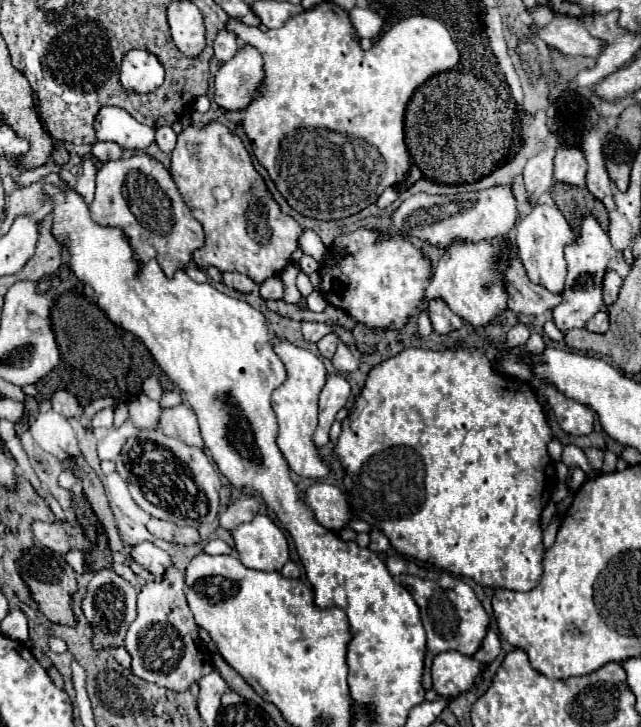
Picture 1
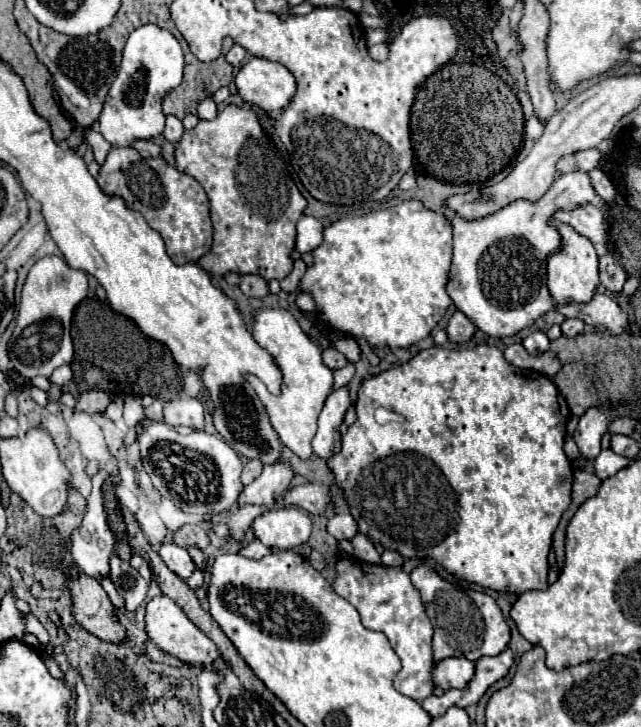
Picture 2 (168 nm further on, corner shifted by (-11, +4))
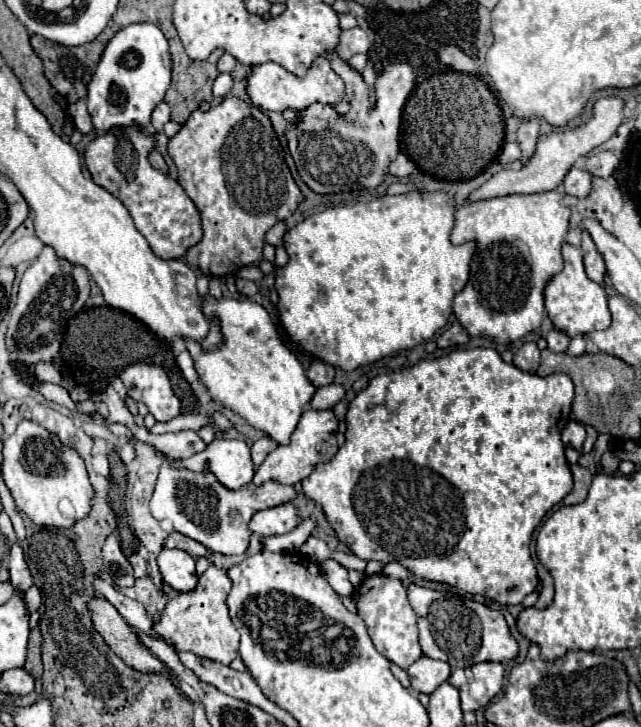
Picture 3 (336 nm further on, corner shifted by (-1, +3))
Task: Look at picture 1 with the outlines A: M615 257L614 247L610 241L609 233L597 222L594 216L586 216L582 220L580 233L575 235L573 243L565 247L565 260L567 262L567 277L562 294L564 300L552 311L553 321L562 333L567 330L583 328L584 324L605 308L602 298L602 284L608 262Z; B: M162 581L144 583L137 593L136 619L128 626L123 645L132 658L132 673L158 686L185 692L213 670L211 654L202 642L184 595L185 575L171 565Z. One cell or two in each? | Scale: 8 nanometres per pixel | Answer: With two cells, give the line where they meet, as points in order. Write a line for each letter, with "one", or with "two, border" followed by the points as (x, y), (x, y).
A: one
B: one

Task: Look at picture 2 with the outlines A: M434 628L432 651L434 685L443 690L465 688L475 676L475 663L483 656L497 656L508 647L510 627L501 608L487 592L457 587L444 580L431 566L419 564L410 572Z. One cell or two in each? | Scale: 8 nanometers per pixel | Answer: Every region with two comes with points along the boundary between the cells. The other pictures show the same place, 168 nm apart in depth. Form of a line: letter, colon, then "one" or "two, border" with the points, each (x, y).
A: two, border (475, 662), (463, 655), (452, 655), (441, 659), (434, 665)

